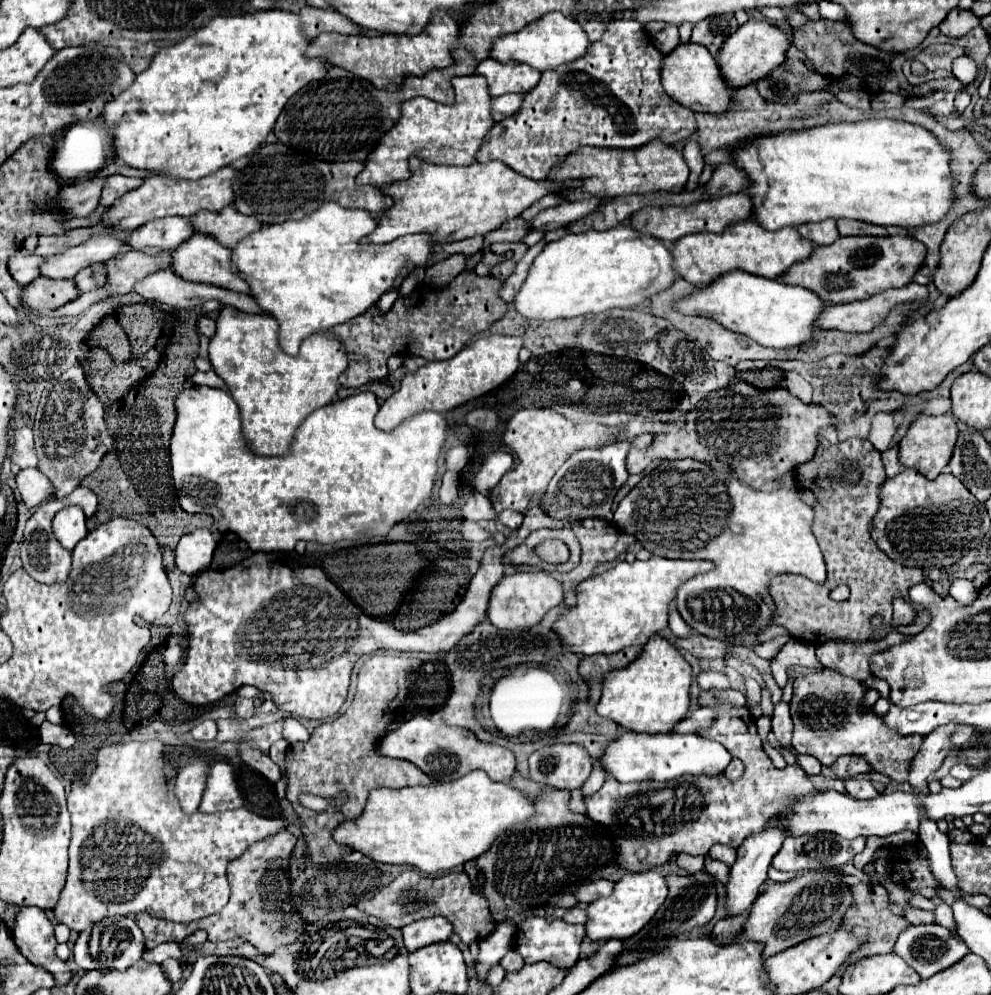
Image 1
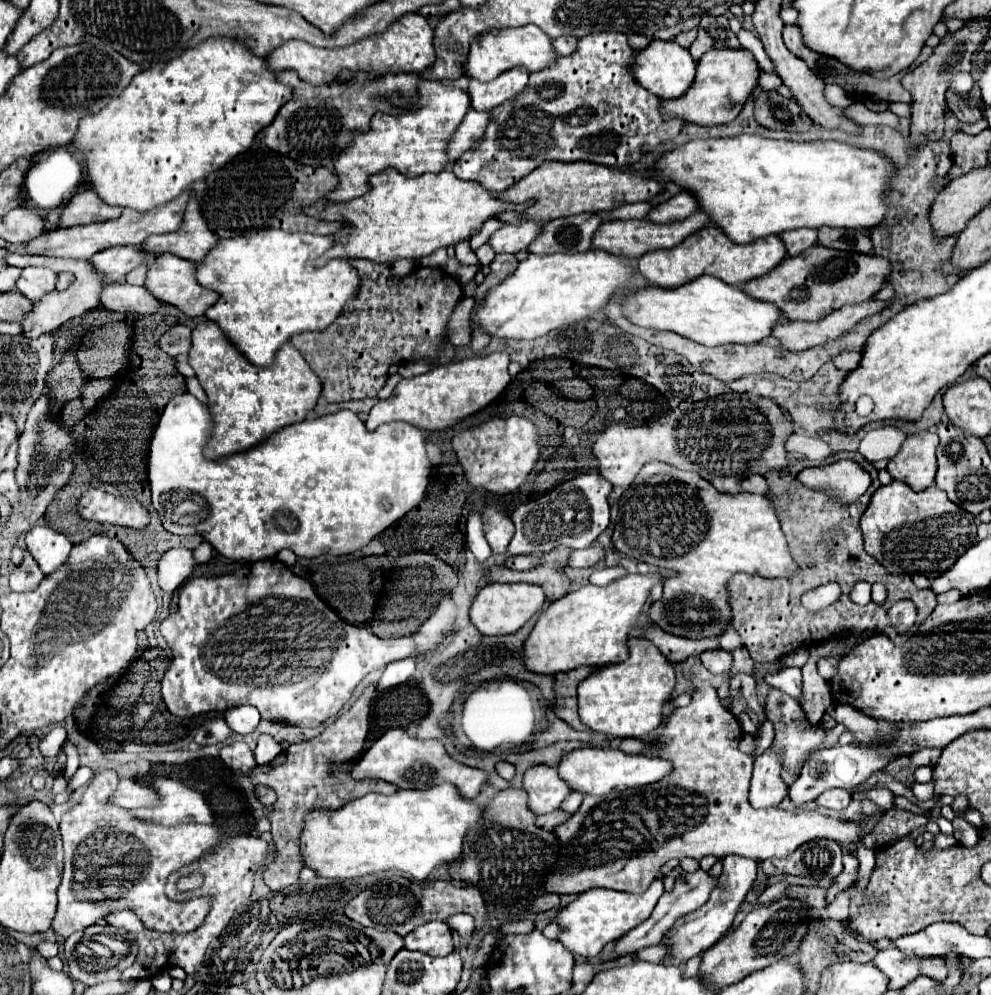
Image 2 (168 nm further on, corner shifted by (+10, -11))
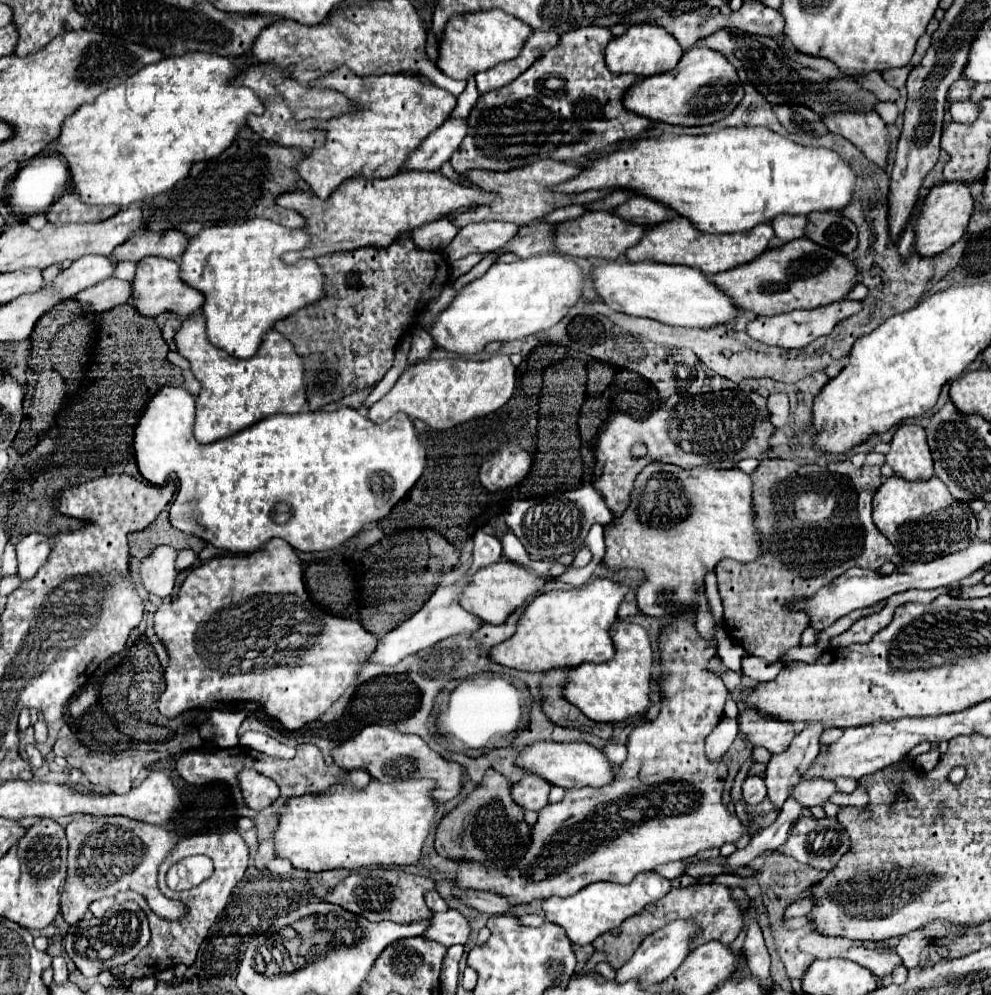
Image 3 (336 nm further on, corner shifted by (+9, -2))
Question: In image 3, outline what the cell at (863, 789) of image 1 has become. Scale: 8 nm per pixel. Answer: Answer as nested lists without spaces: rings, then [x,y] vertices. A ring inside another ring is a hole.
[[[803,779],[799,785],[795,785],[793,789],[793,797],[797,797],[797,801],[803,807],[813,807],[813,805],[821,805],[825,801],[829,801],[829,797],[837,793],[837,785],[835,781],[825,781],[825,779]]]

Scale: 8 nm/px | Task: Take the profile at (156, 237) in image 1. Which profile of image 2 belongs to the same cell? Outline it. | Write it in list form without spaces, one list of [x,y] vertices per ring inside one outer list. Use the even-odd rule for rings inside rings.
[[[114,246],[90,258],[94,270],[100,270],[100,274],[106,276],[106,282],[122,282],[140,262],[144,262],[144,252],[138,250],[138,246]]]

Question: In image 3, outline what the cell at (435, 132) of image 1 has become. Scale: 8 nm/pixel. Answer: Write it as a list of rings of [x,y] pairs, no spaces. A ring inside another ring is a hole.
[[[339,67],[335,73],[323,75],[319,87],[339,89],[339,93],[343,91],[345,97],[361,107],[357,113],[347,113],[319,125],[327,131],[325,145],[313,149],[307,159],[297,165],[299,175],[321,199],[327,199],[343,181],[355,175],[393,177],[401,173],[411,153],[449,119],[457,105],[457,97],[449,91],[405,73],[357,77],[347,67]]]

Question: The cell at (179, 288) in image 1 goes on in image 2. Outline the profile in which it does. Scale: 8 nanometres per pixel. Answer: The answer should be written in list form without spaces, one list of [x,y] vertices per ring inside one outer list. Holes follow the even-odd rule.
[[[110,284],[106,290],[102,290],[100,306],[112,312],[130,312],[130,314],[154,314],[166,304],[158,302],[144,286],[132,286],[132,284]]]

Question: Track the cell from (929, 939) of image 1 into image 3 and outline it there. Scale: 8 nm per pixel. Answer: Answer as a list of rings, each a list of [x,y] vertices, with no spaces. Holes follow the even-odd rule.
[[[851,947],[845,957],[857,961],[859,965],[863,965],[863,967],[867,967],[867,969],[873,969],[873,973],[875,973],[879,979],[889,977],[897,967],[903,965],[903,959],[901,959],[899,953],[893,951],[891,947],[879,947],[879,949]]]

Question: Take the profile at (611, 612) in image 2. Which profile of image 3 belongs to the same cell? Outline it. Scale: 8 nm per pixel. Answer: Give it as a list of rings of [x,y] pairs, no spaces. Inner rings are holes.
[[[597,577],[579,589],[547,591],[537,595],[519,619],[515,637],[495,645],[491,659],[519,671],[547,671],[555,667],[577,667],[585,661],[601,663],[615,657],[609,629],[617,623],[617,609],[633,585]]]

